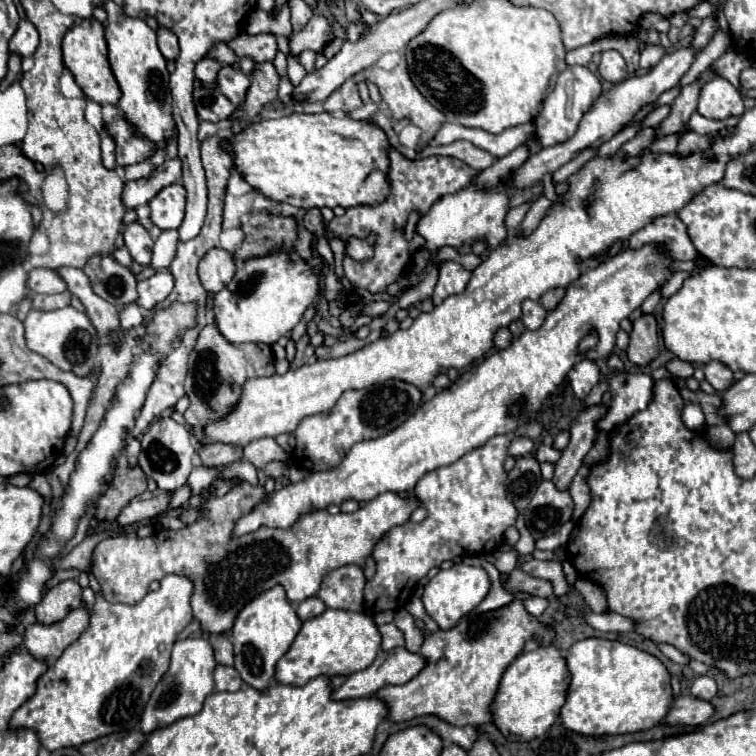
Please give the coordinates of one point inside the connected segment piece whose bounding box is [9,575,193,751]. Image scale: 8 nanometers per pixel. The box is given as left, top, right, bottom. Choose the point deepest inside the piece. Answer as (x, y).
(102, 681)

